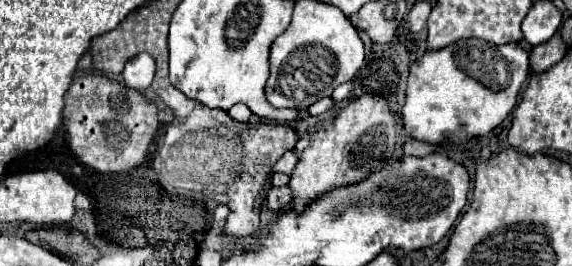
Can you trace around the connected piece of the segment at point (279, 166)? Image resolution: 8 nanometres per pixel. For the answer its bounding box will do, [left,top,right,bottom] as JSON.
[271,151,297,175]

